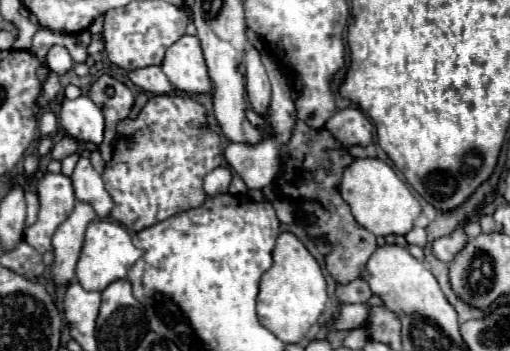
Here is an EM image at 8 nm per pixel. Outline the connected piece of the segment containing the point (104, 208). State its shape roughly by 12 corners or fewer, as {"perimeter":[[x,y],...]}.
{"perimeter":[[79,157],[71,175],[75,197],[95,207],[103,219],[111,197],[87,157]]}

